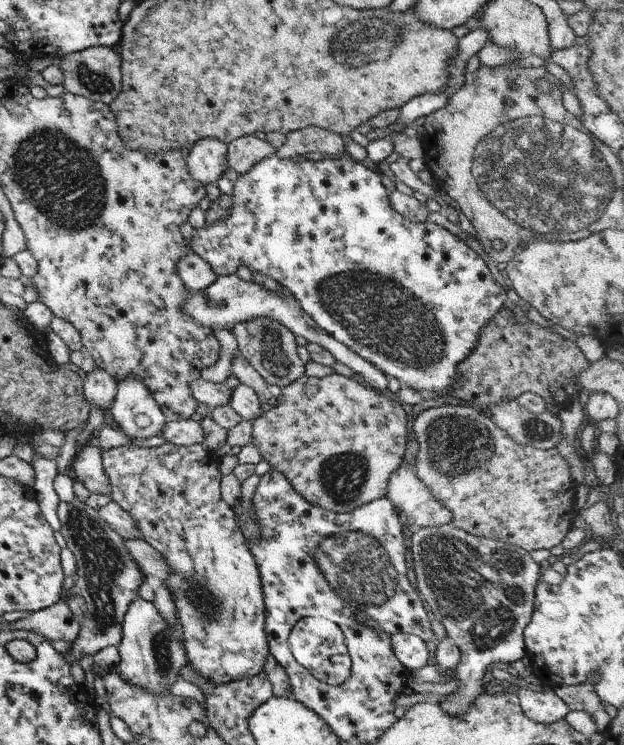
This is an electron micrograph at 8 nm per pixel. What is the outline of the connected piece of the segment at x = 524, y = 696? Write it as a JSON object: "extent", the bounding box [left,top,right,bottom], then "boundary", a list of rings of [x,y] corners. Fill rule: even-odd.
{"extent":[514,683,569,724],"boundary":[[[543,683],[535,687],[519,686],[514,693],[523,715],[533,723],[552,724],[564,719],[569,712],[566,705],[554,694],[553,688]]]}

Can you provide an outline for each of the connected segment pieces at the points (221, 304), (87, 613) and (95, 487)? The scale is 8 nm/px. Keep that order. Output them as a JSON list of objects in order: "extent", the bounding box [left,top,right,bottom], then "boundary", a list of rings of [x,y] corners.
[{"extent":[178,275,388,393],"boundary":[[[217,275],[215,281],[206,288],[199,291],[189,291],[188,295],[182,300],[178,307],[188,320],[204,327],[212,332],[214,329],[233,329],[237,324],[251,321],[254,319],[268,319],[276,321],[284,328],[287,328],[293,336],[302,336],[307,343],[314,343],[327,350],[336,362],[354,370],[361,375],[365,384],[377,393],[387,393],[388,377],[383,375],[376,367],[369,362],[363,361],[357,354],[349,351],[349,348],[343,346],[327,335],[324,331],[313,330],[304,322],[304,316],[300,305],[292,298],[285,295],[275,294],[264,290],[261,286],[250,282],[244,282],[241,278],[233,275]]]},{"extent":[56,498,145,666],"boundary":[[[74,498],[67,503],[59,501],[56,516],[60,525],[58,532],[66,548],[75,556],[77,578],[74,590],[84,601],[84,614],[77,631],[73,633],[71,649],[62,654],[70,666],[73,661],[79,661],[82,655],[93,656],[102,648],[116,648],[119,645],[123,616],[129,602],[139,597],[137,588],[145,578],[123,547],[124,540],[98,518],[95,509]]]},{"extent":[70,444,110,495],"boundary":[[[91,444],[77,446],[70,466],[75,473],[75,479],[85,486],[89,494],[109,495],[110,485],[102,470],[100,452],[100,449],[91,446]]]}]

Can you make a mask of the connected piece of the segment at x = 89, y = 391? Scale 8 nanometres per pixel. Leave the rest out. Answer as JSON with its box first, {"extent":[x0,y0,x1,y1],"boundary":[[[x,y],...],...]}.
{"extent":[79,366,117,412],"boundary":[[[95,366],[94,370],[79,373],[83,380],[82,395],[91,405],[103,412],[112,404],[117,382],[104,369]]]}

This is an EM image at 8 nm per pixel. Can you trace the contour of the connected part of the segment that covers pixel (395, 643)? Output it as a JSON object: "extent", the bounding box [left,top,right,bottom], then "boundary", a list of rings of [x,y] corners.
{"extent":[390,633,429,672],"boundary":[[[396,633],[391,636],[390,644],[395,659],[412,672],[429,664],[429,654],[421,638],[410,633]]]}

